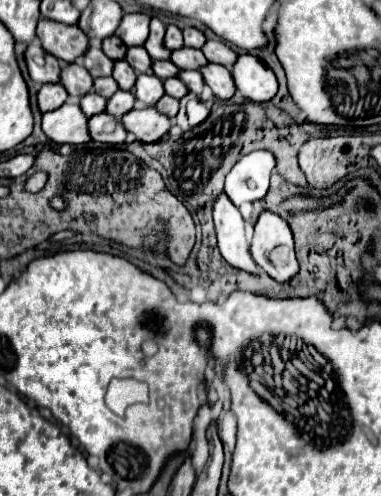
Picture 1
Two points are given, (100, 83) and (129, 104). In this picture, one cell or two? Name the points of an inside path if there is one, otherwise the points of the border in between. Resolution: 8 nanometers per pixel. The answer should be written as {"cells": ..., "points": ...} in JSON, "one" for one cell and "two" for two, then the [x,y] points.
{"cells":"two","points":[[108,99],[111,98],[111,96],[113,96],[113,94],[115,94],[115,92],[117,92],[117,90],[120,89]]}

